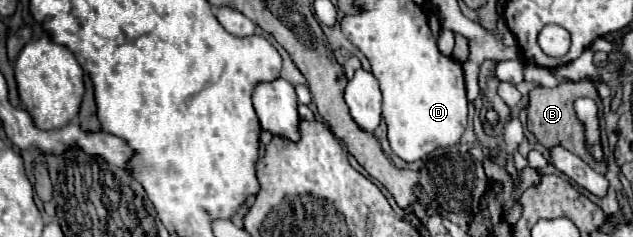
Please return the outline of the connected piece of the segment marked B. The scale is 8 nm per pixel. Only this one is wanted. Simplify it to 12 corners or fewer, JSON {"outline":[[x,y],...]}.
{"outline":[[561,81],[529,93],[527,127],[605,173],[587,149],[573,101],[599,101],[591,81]]}

